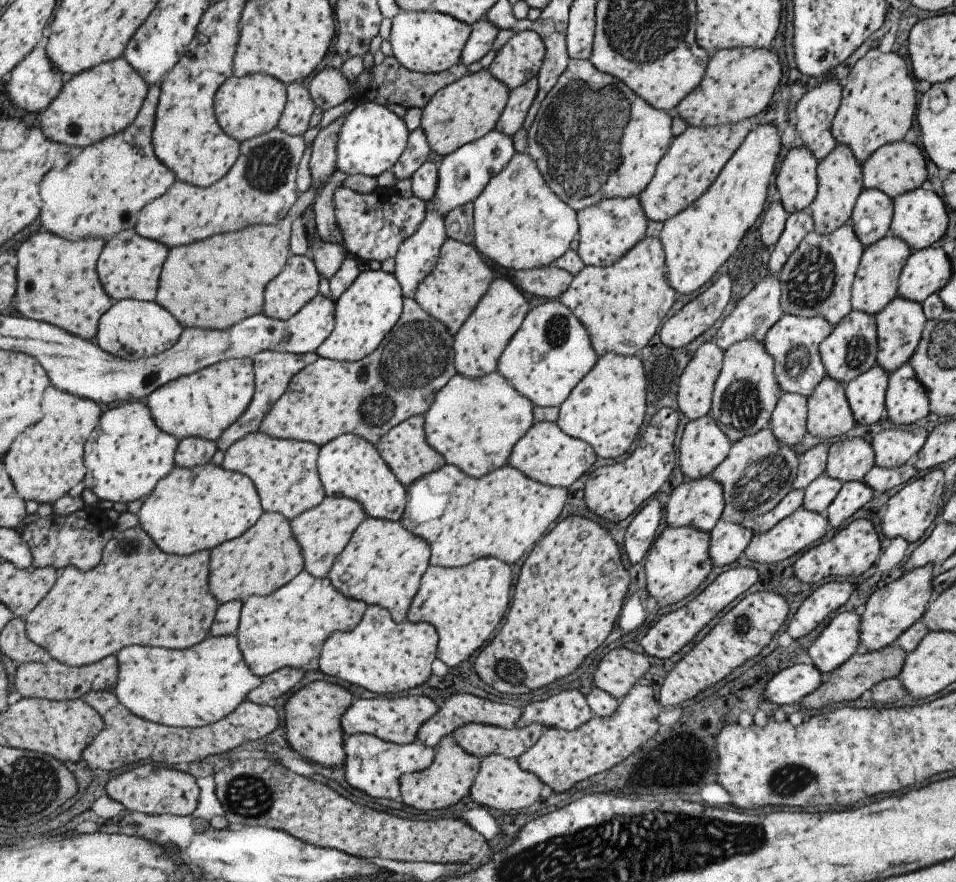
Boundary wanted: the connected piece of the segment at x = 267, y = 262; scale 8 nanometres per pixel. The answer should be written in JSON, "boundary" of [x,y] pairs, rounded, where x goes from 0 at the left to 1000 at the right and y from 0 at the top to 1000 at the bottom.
{"boundary":[[[301,243],[291,254],[264,255],[251,263],[230,265],[230,268],[222,268],[218,272],[209,272],[197,279],[180,281],[166,314],[162,342],[182,358],[190,370],[207,370],[213,374],[230,374],[234,370],[241,372],[243,367],[250,366],[259,358],[275,355],[276,329],[280,320],[287,317],[295,308],[299,295],[304,290],[303,263],[308,247],[310,245]]]}

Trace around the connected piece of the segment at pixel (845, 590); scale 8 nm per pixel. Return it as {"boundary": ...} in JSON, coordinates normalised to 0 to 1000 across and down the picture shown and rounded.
{"boundary":[[[885,659],[860,662],[839,683],[831,701],[824,705],[822,717],[831,726],[847,719],[872,692],[877,692],[887,683],[889,673],[891,673],[891,664]]]}

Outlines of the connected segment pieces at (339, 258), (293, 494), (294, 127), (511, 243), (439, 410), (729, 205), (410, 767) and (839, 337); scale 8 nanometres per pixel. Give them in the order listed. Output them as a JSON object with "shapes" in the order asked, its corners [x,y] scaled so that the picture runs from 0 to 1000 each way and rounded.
{"shapes":[[[[327,232],[320,237],[317,245],[321,249],[322,290],[328,297],[332,308],[339,315],[345,316],[356,306],[358,297],[362,295],[365,287],[360,282],[360,279],[339,274],[334,270]]],[[[268,489],[248,499],[235,512],[232,529],[264,543],[270,557],[275,580],[291,580],[302,591],[334,573],[341,562],[334,541],[334,506],[322,500],[292,498]]],[[[316,92],[300,98],[300,113],[291,145],[303,154],[318,153],[323,147],[328,122],[332,122],[324,110],[323,102]]],[[[548,172],[536,177],[536,181],[508,209],[502,222],[495,228],[496,276],[505,293],[513,293],[531,306],[559,305],[578,300],[595,282],[600,268],[605,265],[606,254],[603,240],[593,234],[573,212],[561,184]]],[[[520,421],[498,430],[477,424],[469,431],[464,440],[456,444],[452,459],[444,471],[445,495],[448,503],[457,510],[469,526],[478,528],[491,541],[501,543],[532,526],[538,505],[561,480],[558,471],[559,463],[556,456],[545,449],[544,444],[541,444]]],[[[795,139],[790,147],[785,146],[778,161],[749,201],[745,212],[741,213],[741,217],[721,236],[713,238],[707,245],[703,245],[703,248],[695,252],[689,272],[696,288],[696,316],[708,336],[724,333],[730,327],[734,327],[736,322],[741,322],[747,311],[751,308],[751,304],[766,289],[770,289],[770,281],[774,279],[778,265],[789,256],[794,243],[797,243],[797,236],[799,236],[801,222],[803,222],[803,211],[805,211],[808,195],[812,195],[812,184],[814,184],[816,169],[817,154],[812,142]]],[[[386,832],[362,834],[361,854],[361,883],[366,891],[391,905],[409,905],[414,908],[419,905],[418,881],[447,872],[455,858],[453,848],[445,847],[436,839],[426,845],[417,845]]],[[[889,353],[861,385],[857,400],[866,427],[885,437],[917,413],[917,363],[915,357]]]]}

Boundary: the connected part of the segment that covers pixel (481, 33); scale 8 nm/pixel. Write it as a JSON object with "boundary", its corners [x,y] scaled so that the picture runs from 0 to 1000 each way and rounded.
{"boundary":[[[508,19],[500,23],[494,29],[494,37],[487,45],[487,52],[483,57],[480,70],[490,75],[496,70],[502,69],[510,59],[515,57],[516,48],[522,37],[517,27],[513,27]]]}

